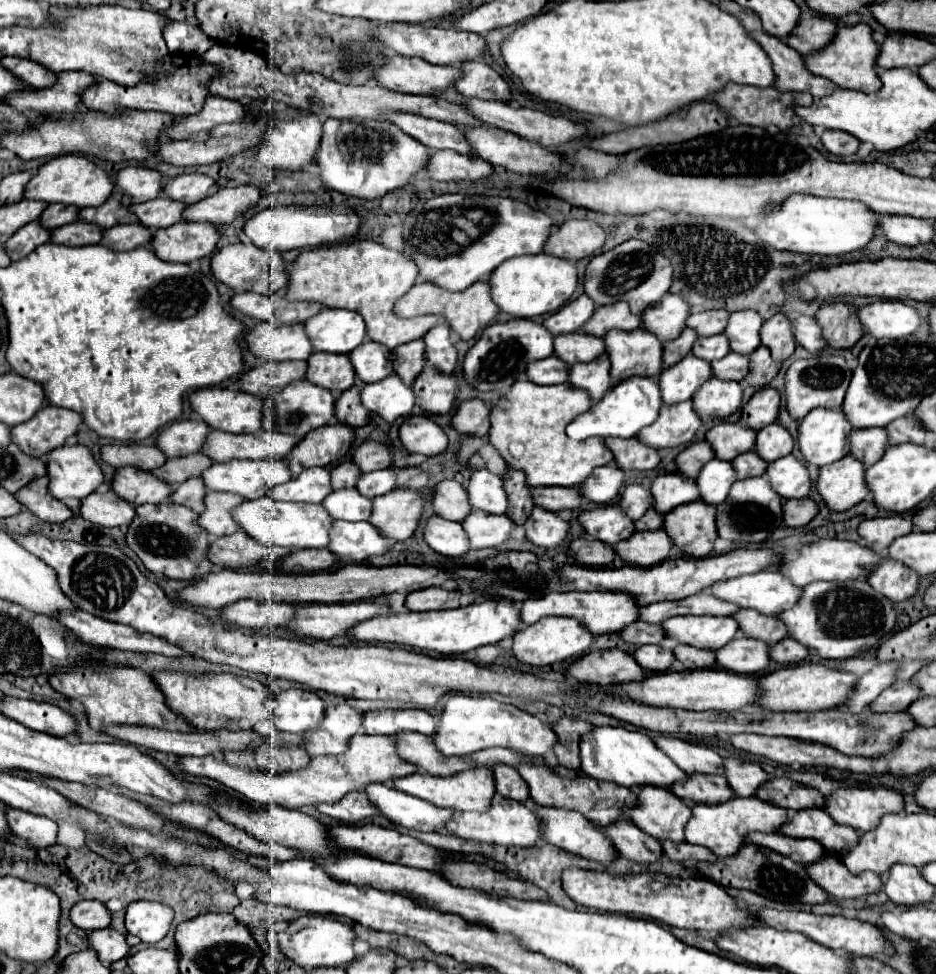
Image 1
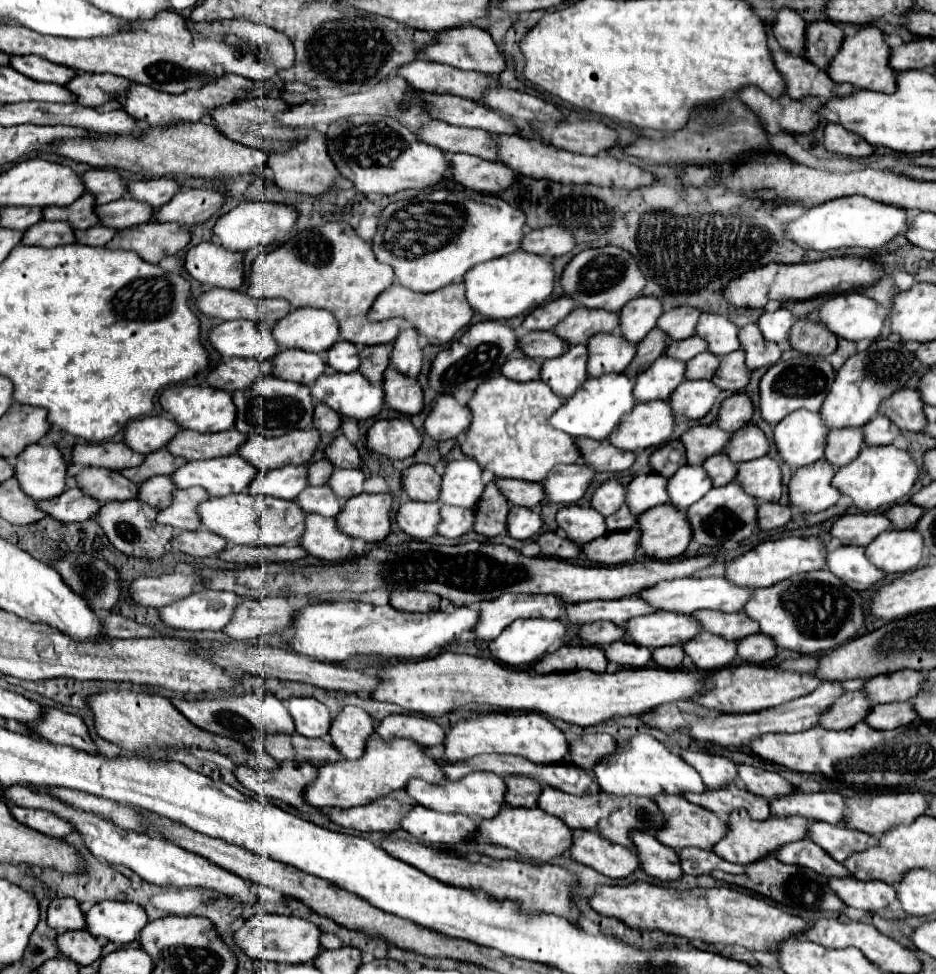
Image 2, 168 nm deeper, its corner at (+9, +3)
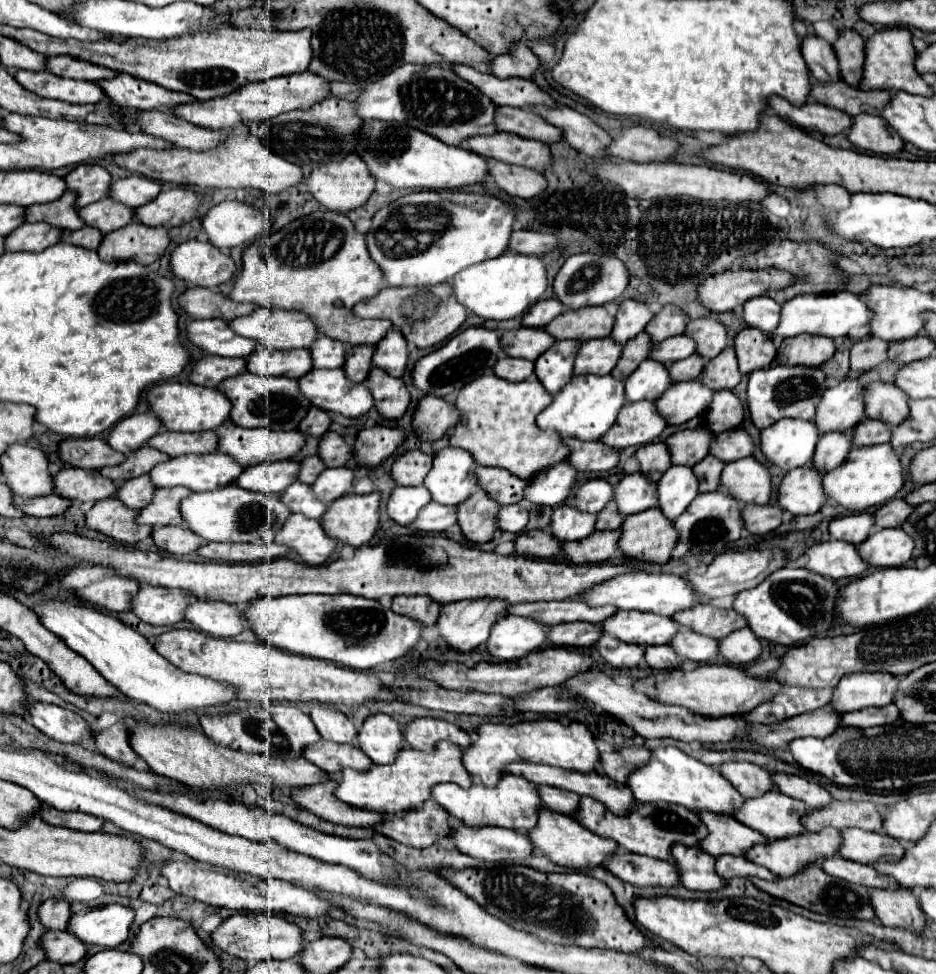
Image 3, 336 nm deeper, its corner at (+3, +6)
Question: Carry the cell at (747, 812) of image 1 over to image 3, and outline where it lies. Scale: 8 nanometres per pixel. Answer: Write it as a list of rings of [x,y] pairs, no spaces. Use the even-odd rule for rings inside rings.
[[[823,828],[823,832],[803,832],[799,836],[787,836],[783,840],[769,840],[767,844],[759,844],[755,848],[749,848],[745,852],[745,858],[759,864],[759,866],[769,868],[777,876],[791,876],[791,874],[795,874],[797,868],[803,868],[811,862],[821,860],[821,858],[837,856],[839,842],[841,842],[841,838],[835,828]]]

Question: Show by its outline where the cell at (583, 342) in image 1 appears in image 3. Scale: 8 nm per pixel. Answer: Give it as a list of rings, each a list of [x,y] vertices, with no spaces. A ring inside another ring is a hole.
[[[517,328],[503,332],[501,344],[503,350],[513,358],[537,360],[547,348],[551,348],[557,340],[545,332],[545,328]]]

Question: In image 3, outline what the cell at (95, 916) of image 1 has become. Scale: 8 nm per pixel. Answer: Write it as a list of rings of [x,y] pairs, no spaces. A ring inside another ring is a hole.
[[[49,898],[39,908],[39,920],[49,930],[67,930],[67,920],[69,918],[71,918],[71,904],[67,900],[63,900],[63,898]]]

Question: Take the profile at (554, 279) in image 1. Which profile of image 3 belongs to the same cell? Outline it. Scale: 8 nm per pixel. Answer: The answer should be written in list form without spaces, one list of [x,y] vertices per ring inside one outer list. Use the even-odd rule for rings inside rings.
[[[505,252],[495,260],[485,260],[483,264],[465,268],[453,278],[451,286],[455,298],[477,316],[485,320],[509,320],[523,316],[535,302],[541,300],[547,290],[547,270],[537,256]]]

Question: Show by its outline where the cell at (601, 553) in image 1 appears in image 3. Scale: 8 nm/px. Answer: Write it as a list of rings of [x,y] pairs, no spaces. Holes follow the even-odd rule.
[[[529,530],[517,536],[515,554],[533,556],[533,558],[551,558],[561,552],[561,542],[551,536],[547,530]]]

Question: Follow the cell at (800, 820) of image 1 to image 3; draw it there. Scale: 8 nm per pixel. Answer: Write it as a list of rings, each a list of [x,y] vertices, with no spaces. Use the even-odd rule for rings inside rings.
[[[845,828],[845,830],[839,830],[839,834],[841,834],[839,856],[859,864],[871,864],[877,860],[897,862],[905,850],[895,838],[879,832]]]

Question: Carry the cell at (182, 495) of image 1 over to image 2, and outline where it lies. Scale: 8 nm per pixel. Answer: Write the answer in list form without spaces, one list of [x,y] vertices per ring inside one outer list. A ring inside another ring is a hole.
[[[157,475],[139,485],[137,499],[141,499],[143,503],[149,503],[155,509],[161,509],[169,505],[169,491],[175,491],[173,481],[167,475]]]

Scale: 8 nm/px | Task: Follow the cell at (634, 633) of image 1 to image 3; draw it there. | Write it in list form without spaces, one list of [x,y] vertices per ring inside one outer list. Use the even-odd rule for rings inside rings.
[[[569,622],[569,624],[557,624],[549,632],[549,640],[555,646],[567,646],[567,648],[591,648],[599,636],[601,626],[591,622]]]

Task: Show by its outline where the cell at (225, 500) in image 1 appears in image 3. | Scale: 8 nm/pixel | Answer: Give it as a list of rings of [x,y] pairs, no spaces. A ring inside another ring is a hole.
[[[157,488],[153,502],[139,512],[137,522],[153,528],[183,524],[183,516],[179,516],[179,500],[187,498],[189,494],[189,488]]]

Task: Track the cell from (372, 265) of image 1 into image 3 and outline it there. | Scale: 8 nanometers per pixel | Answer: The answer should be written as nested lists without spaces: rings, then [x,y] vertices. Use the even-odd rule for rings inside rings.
[[[321,210],[257,238],[243,252],[243,270],[237,274],[229,298],[267,308],[303,310],[317,320],[321,334],[353,346],[375,346],[393,324],[389,320],[363,320],[353,314],[353,306],[377,296],[381,286],[383,274],[367,252],[365,236],[355,232],[345,214]]]

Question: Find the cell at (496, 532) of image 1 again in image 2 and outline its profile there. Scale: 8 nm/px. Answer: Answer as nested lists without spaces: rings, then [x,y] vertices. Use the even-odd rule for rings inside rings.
[[[441,507],[441,521],[437,525],[437,533],[449,539],[457,539],[463,533],[473,529],[473,511],[465,511],[463,507]]]

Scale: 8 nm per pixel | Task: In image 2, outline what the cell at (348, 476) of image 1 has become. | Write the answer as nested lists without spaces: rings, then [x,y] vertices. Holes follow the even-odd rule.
[[[321,459],[321,461],[315,461],[307,467],[307,483],[309,485],[325,485],[329,475],[333,473],[333,465],[327,461],[327,459]]]

